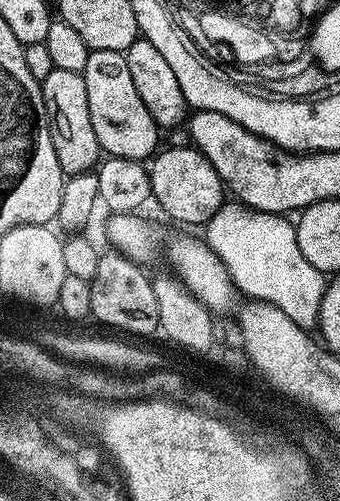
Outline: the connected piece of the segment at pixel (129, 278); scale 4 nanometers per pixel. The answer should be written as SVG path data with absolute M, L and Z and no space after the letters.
M116 251L101 253L99 267L90 284L91 317L113 329L134 333L137 337L149 337L158 332L159 303L155 299L153 282L142 271L138 262Z

